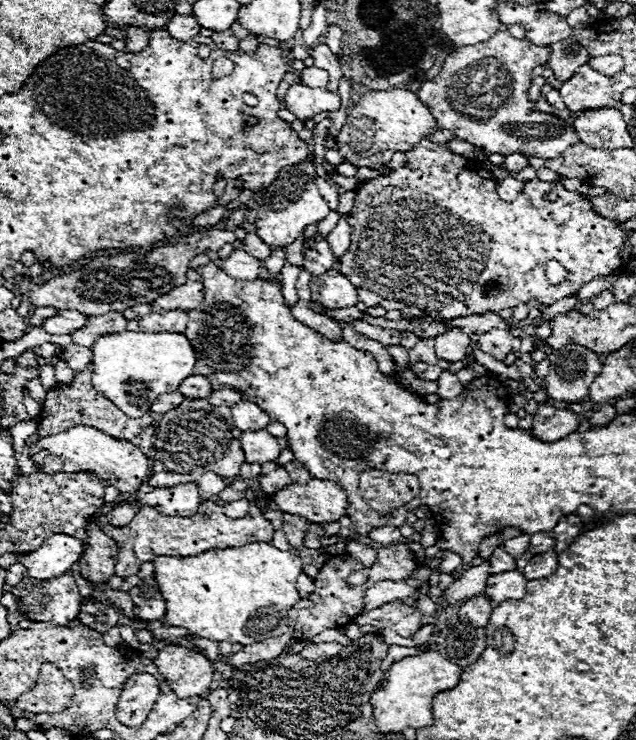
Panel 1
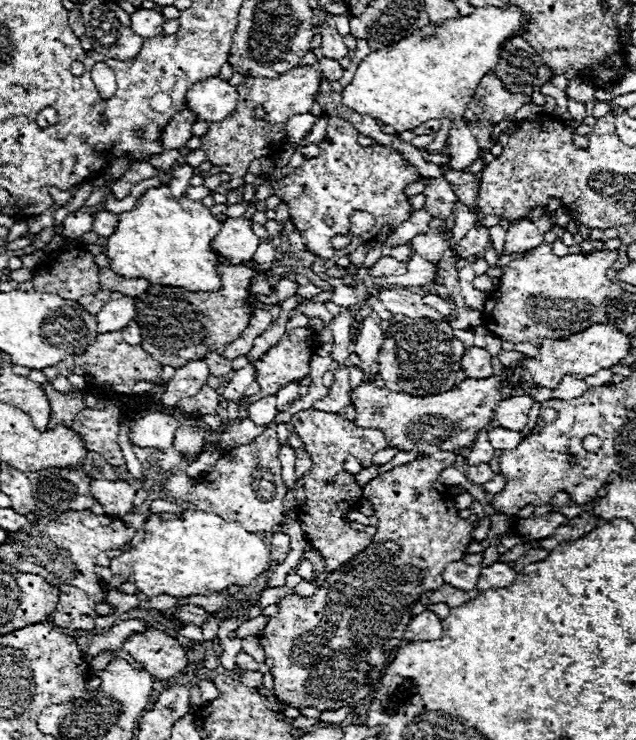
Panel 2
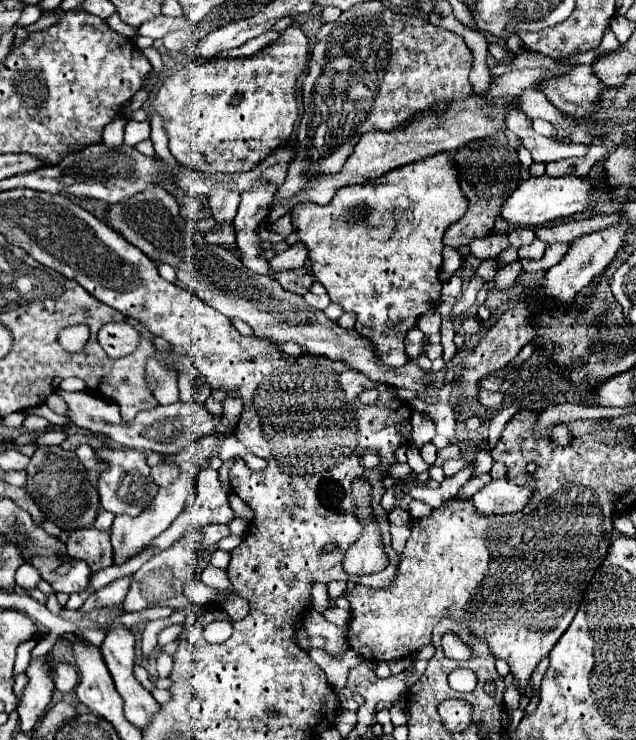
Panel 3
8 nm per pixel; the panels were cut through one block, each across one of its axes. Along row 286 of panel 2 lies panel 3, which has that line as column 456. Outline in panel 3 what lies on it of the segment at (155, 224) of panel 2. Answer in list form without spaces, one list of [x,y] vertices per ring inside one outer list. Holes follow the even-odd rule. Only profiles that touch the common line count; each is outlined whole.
[[[440,152],[432,158],[390,170],[368,184],[342,188],[326,206],[300,202],[290,210],[298,242],[308,248],[312,276],[326,288],[332,302],[340,304],[344,312],[356,314],[356,332],[376,346],[378,360],[390,368],[400,368],[410,358],[416,360],[420,354],[426,354],[430,360],[442,356],[442,346],[424,344],[424,334],[414,326],[420,314],[440,302],[442,284],[438,280],[438,268],[442,264],[442,236],[452,222],[464,216],[468,204],[460,192],[458,176],[452,166],[452,154]]]

